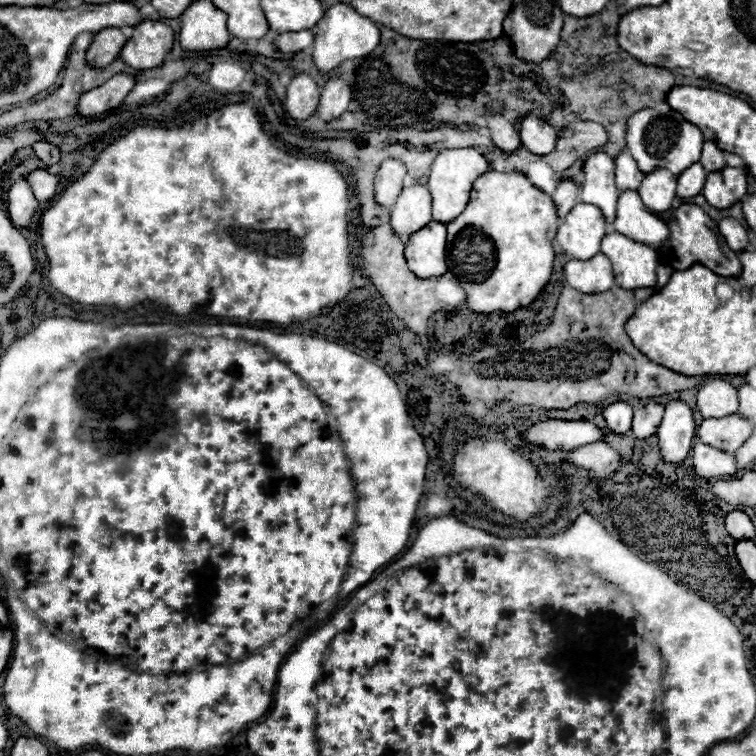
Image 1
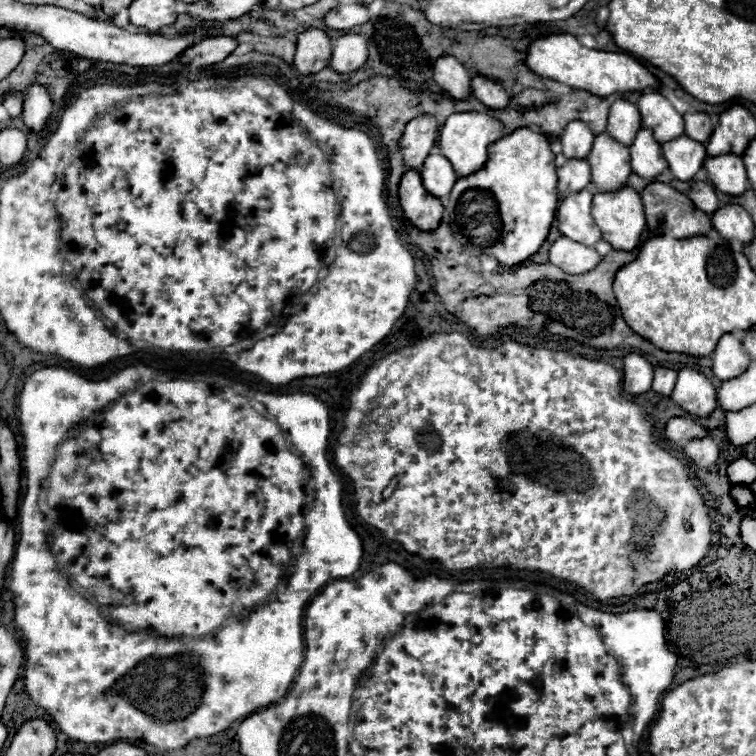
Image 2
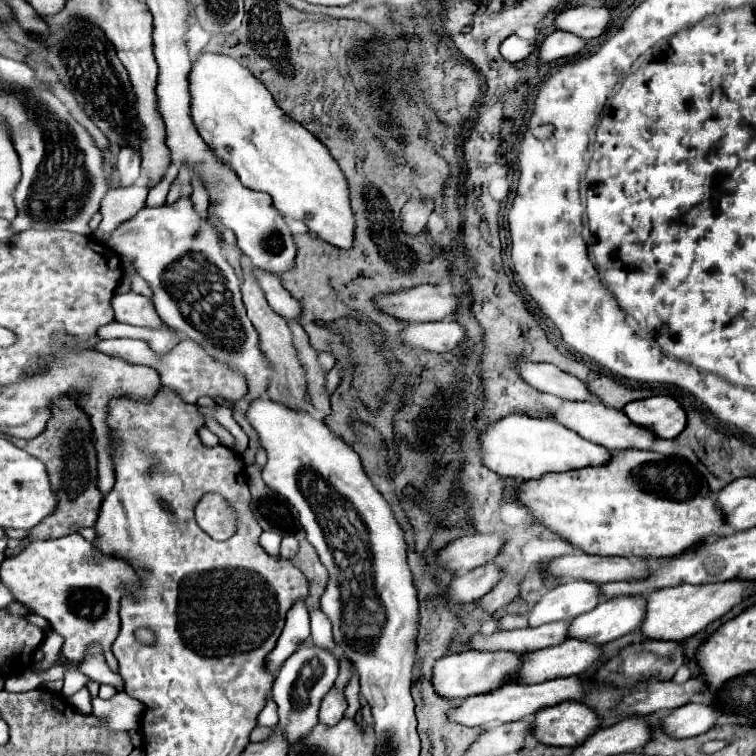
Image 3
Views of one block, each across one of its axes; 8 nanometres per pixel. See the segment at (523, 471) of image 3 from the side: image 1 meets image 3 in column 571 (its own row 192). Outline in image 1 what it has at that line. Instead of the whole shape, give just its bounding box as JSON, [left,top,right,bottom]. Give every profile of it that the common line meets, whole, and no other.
[426,148,488,224]

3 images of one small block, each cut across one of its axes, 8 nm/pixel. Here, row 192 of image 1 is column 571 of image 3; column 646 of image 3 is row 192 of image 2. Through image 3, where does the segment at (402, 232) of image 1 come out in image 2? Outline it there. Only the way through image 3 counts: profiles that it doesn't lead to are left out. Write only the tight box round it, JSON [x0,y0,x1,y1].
[420,154,458,196]

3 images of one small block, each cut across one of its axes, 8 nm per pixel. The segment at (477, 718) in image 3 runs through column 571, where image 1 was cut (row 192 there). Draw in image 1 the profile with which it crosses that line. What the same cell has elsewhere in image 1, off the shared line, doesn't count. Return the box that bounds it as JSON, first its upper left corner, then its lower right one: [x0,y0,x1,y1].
[678,162,708,198]

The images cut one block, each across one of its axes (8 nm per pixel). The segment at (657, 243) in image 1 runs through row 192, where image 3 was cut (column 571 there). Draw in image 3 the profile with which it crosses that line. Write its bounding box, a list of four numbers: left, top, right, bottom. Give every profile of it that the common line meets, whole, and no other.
[568,596,644,646]

